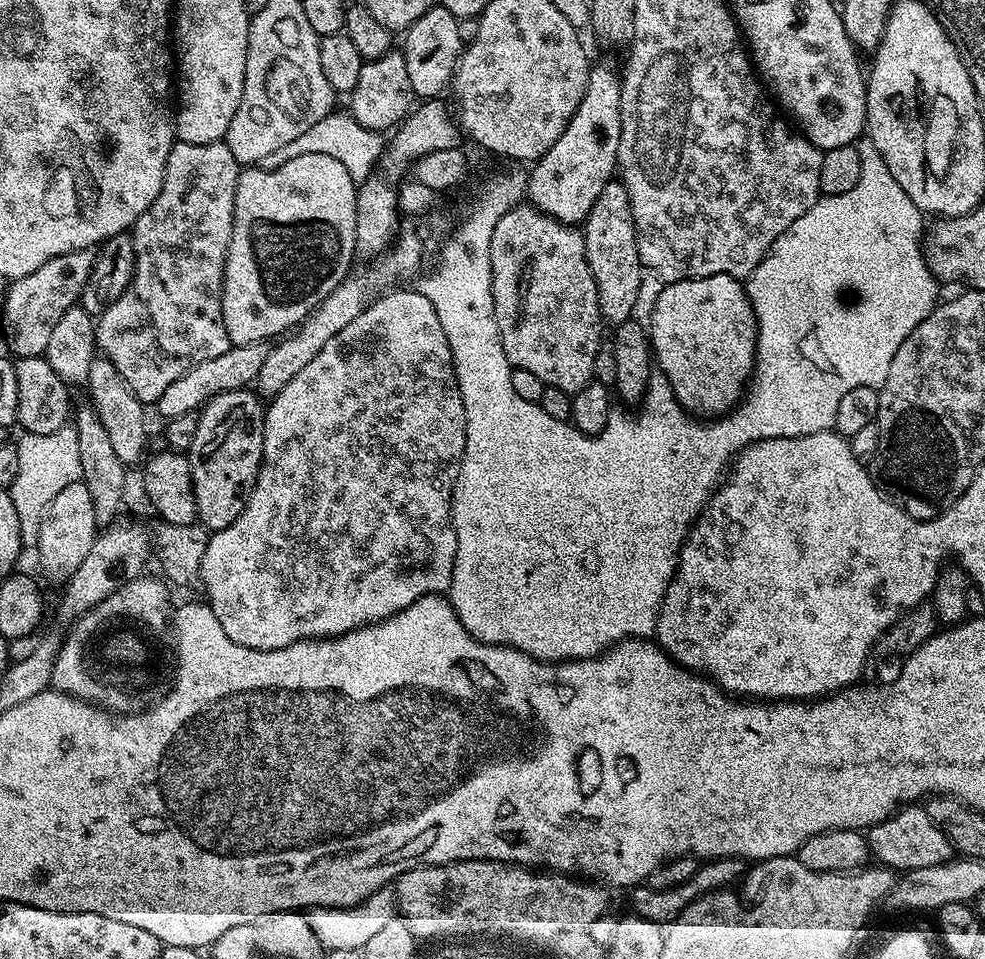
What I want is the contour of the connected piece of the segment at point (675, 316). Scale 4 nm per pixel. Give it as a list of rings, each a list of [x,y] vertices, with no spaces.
[[[698,276],[691,280],[677,280],[665,283],[658,302],[652,307],[650,313],[650,343],[654,353],[655,363],[659,371],[670,382],[676,395],[677,402],[696,418],[719,418],[732,411],[740,403],[740,397],[752,375],[752,366],[756,363],[756,316],[752,312],[752,303],[748,300],[745,285],[734,276]]]

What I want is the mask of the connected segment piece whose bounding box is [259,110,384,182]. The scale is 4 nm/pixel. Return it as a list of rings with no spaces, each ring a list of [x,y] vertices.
[[[340,110],[322,118],[321,122],[316,122],[310,126],[301,137],[292,142],[288,142],[279,150],[274,150],[271,154],[266,154],[259,162],[259,167],[268,171],[284,166],[286,162],[293,161],[294,158],[304,154],[327,154],[330,158],[335,158],[349,171],[352,180],[363,182],[373,173],[380,156],[383,155],[383,137],[374,131],[370,131],[351,116],[351,113],[340,113]]]

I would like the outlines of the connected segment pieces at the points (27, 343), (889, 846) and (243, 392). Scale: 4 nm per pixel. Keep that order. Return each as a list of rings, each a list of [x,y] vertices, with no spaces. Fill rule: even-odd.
[[[83,248],[65,256],[50,258],[50,262],[46,262],[46,266],[38,266],[34,274],[26,274],[7,285],[8,293],[4,296],[4,320],[12,331],[13,357],[43,356],[52,324],[58,318],[62,318],[64,311],[79,301],[96,257],[97,253],[93,249]]]
[[[905,806],[882,822],[867,829],[868,851],[877,865],[891,868],[900,874],[918,874],[932,866],[942,866],[953,859],[952,843],[930,818],[927,807]]]
[[[251,387],[239,388],[218,394],[199,409],[197,429],[194,430],[192,444],[186,449],[192,493],[196,503],[196,518],[209,533],[230,526],[246,510],[246,502],[256,485],[260,473],[260,463],[264,461],[264,413],[265,405],[261,397]]]

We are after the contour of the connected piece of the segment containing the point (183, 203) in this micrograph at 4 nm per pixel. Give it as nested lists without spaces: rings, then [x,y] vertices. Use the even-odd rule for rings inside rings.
[[[173,143],[168,161],[164,167],[164,181],[158,198],[148,207],[142,215],[136,219],[130,229],[132,245],[136,251],[136,269],[132,280],[126,286],[124,293],[109,304],[103,312],[99,313],[96,320],[96,347],[102,353],[103,359],[108,360],[118,370],[118,374],[124,380],[124,385],[140,399],[145,406],[155,405],[162,398],[166,386],[177,378],[182,378],[186,370],[198,366],[198,362],[206,362],[206,358],[218,358],[218,354],[226,354],[226,350],[233,347],[230,338],[226,334],[226,322],[222,318],[222,286],[224,285],[224,263],[232,237],[232,219],[234,218],[234,194],[236,183],[240,177],[242,168],[236,163],[234,154],[228,148],[227,143],[218,144],[181,144]]]

